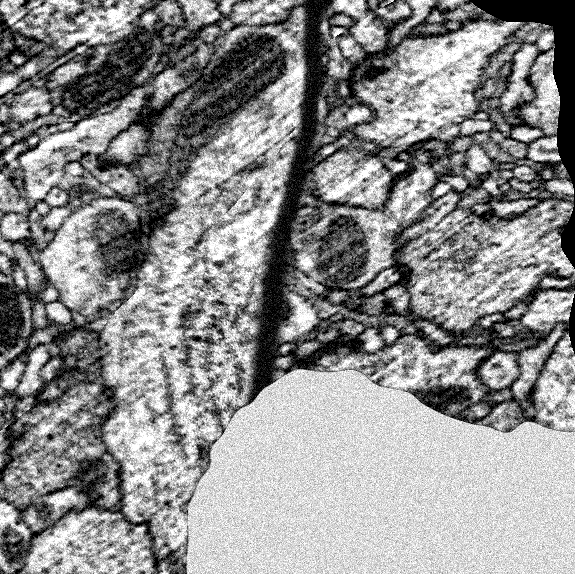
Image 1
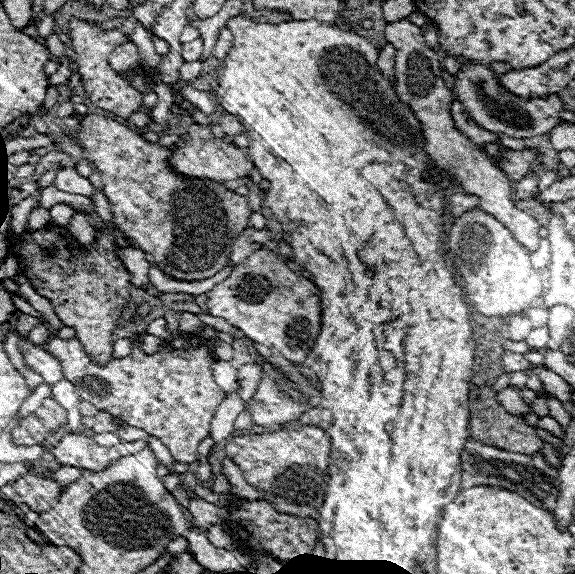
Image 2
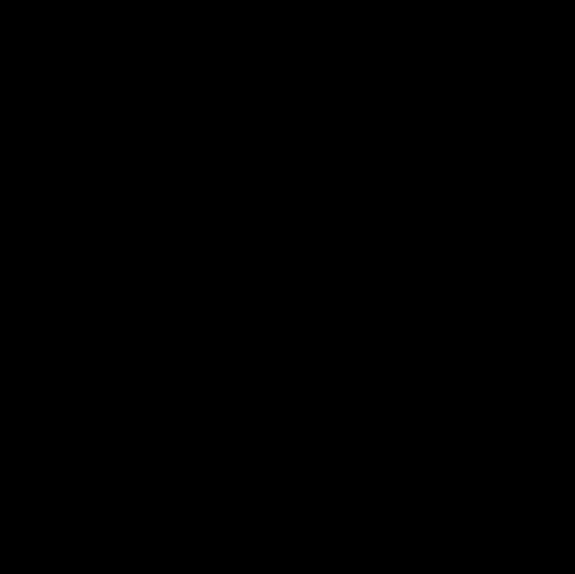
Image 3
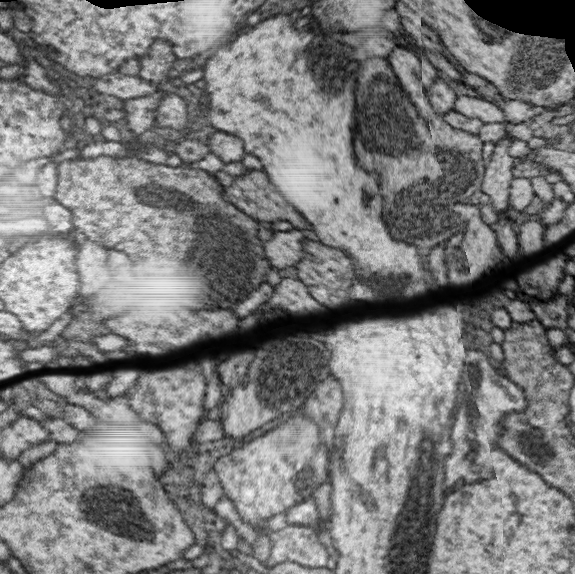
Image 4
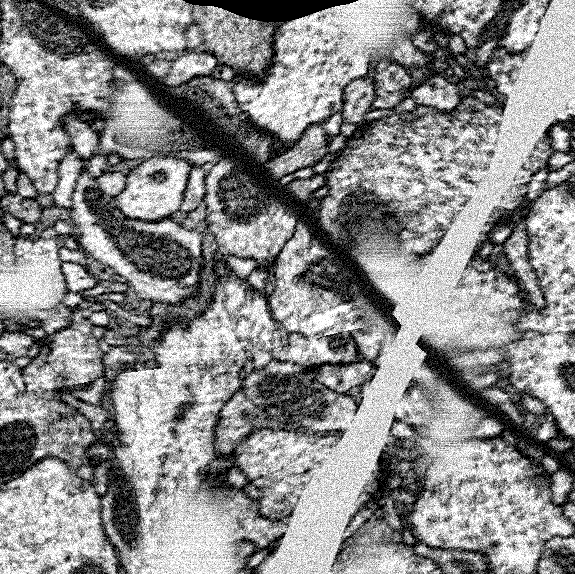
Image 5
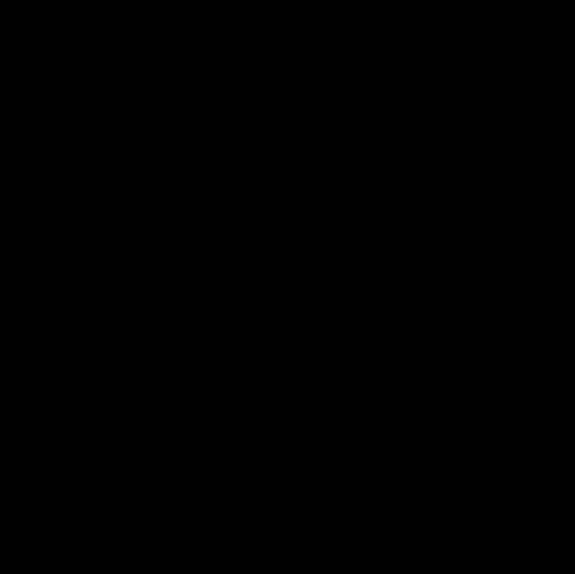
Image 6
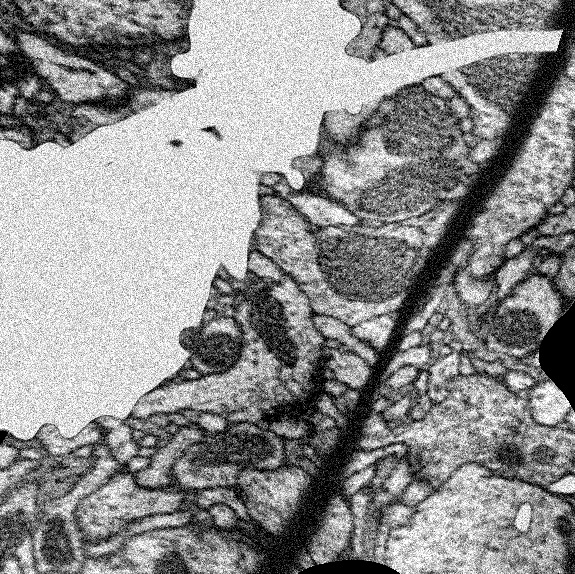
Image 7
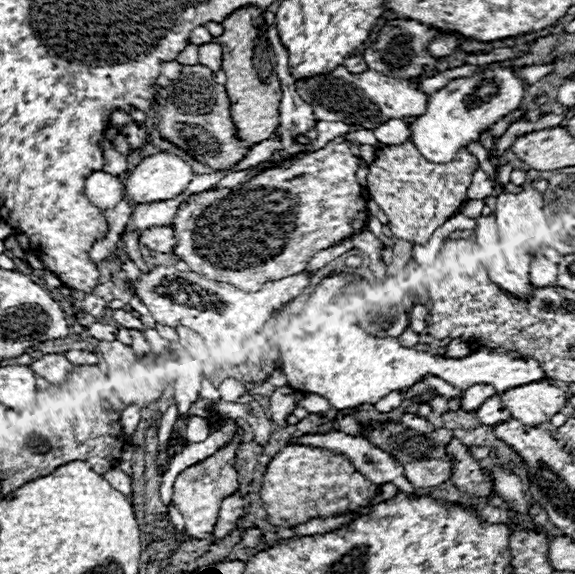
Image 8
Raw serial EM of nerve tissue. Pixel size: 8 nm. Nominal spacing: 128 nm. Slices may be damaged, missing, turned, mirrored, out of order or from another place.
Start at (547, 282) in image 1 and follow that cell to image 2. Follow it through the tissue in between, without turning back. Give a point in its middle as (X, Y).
(8, 270)

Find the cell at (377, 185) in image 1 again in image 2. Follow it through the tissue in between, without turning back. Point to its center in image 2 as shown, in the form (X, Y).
(202, 156)

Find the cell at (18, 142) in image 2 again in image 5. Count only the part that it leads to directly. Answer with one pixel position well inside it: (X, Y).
(403, 172)

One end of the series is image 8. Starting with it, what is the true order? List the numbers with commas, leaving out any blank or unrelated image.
8, 7, 5, 4, 2, 1

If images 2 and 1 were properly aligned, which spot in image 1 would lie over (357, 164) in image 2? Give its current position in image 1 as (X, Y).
(252, 157)

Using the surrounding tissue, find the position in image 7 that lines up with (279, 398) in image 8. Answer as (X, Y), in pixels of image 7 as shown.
(312, 425)

